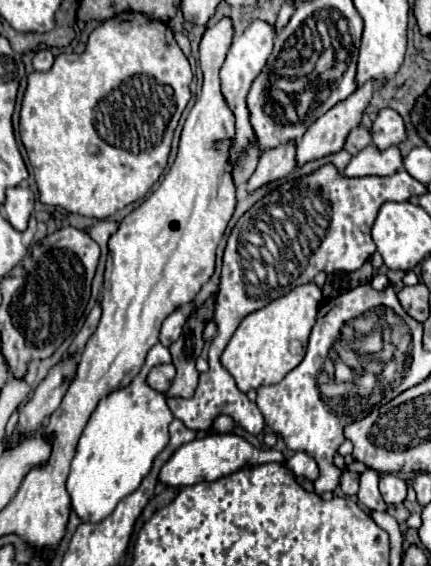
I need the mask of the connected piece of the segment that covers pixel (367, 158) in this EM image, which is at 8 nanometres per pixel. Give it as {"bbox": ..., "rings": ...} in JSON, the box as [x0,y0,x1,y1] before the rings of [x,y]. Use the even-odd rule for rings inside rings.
{"bbox":[344,144,402,178],"rings":[[[374,144],[360,150],[344,170],[348,178],[362,176],[392,176],[402,164],[402,156],[398,146],[390,146],[386,150],[378,150]]]}

